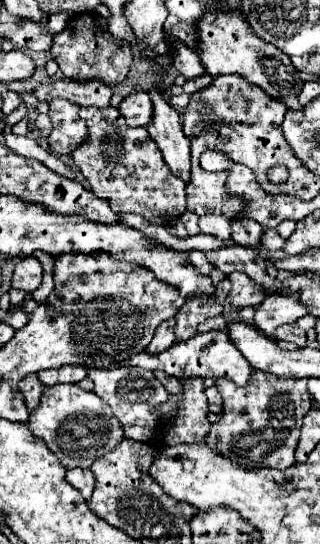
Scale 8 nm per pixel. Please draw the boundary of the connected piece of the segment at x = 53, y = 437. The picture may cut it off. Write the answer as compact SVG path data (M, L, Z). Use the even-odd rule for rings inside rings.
M56 384L56 386L46 388L42 394L40 406L30 414L28 426L30 426L32 434L42 438L46 442L46 446L58 456L58 460L64 468L90 468L94 460L108 454L124 438L122 426L120 426L120 422L116 422L114 416L110 416L108 422L102 420L102 400L96 398L94 392L82 390L78 384Z

